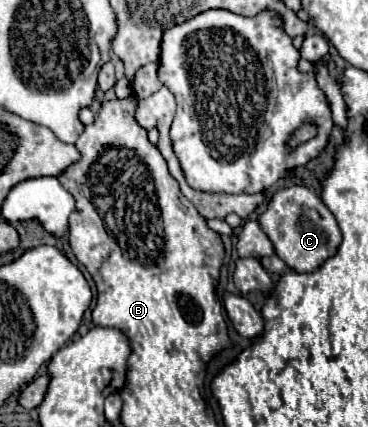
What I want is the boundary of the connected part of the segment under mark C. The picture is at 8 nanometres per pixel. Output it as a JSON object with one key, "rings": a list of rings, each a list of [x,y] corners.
{"rings":[[[291,186],[277,192],[267,206],[267,212],[259,218],[263,232],[271,238],[277,256],[295,272],[313,272],[317,270],[327,258],[337,254],[341,244],[341,230],[339,224],[325,208],[323,200],[305,186]]]}

